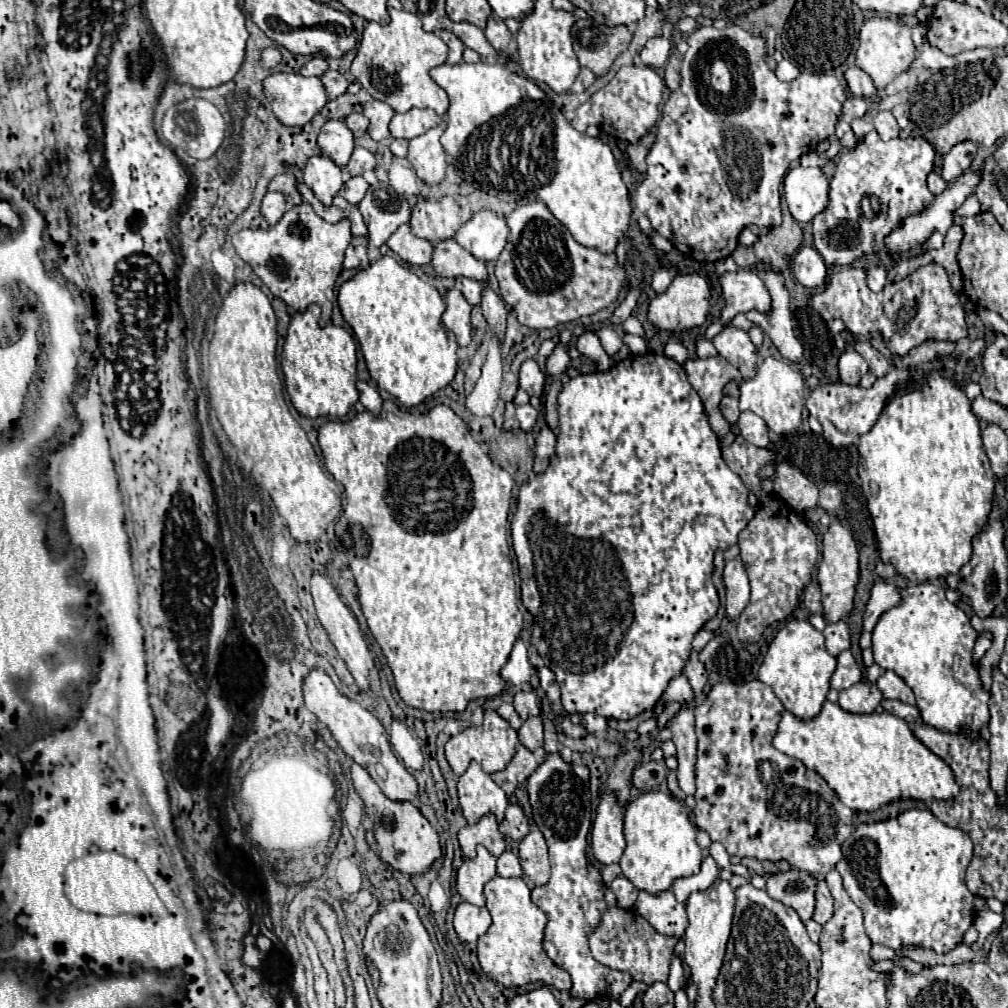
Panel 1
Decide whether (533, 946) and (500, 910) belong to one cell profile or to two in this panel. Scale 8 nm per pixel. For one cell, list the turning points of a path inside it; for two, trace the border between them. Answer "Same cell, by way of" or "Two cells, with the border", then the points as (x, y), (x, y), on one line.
Same cell, by way of (530, 946), (510, 911)

